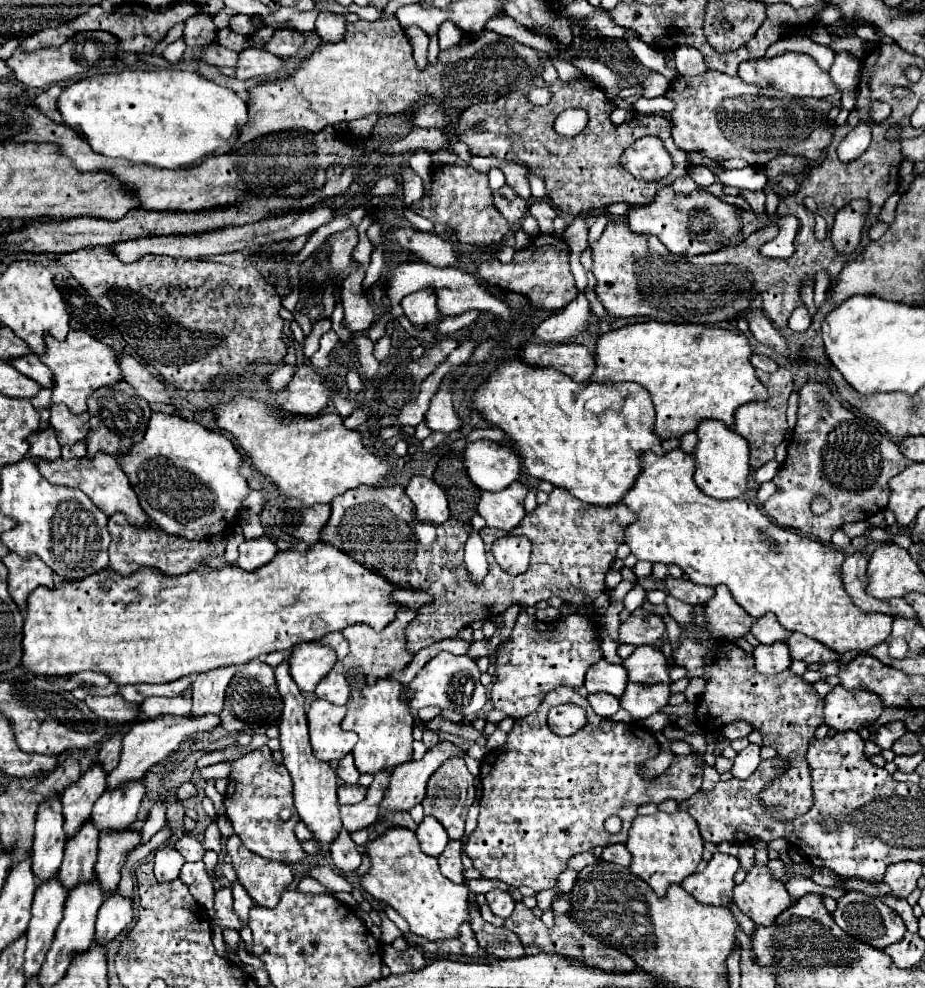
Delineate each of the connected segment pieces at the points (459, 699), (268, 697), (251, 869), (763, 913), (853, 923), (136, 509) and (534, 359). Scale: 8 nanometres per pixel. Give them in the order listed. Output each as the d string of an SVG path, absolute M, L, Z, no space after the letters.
M438 653L432 661L428 661L420 673L414 677L414 681L408 685L410 689L414 689L414 695L410 699L410 707L414 711L428 707L428 705L436 705L440 709L452 709L462 713L464 717L472 717L476 713L480 713L480 709L486 703L486 689L480 683L480 669L474 663L474 659L466 657L466 655L452 655L452 653Z
M254 659L246 665L236 667L236 675L232 677L228 689L226 689L226 701L224 709L220 713L222 727L226 731L240 731L240 733L256 733L262 731L266 725L272 725L280 719L282 713L282 701L276 691L274 671L270 665L262 663L260 659Z
M238 835L228 837L226 853L232 857L232 867L238 875L238 883L248 891L256 905L274 907L280 901L280 893L292 883L292 871L286 863L266 861L248 851Z
M754 865L744 883L734 887L734 903L756 925L770 925L792 903L792 897L768 867Z
M846 893L842 899L838 899L838 909L834 911L834 921L838 925L842 925L842 929L856 937L862 943L868 943L876 949L884 949L892 943L902 941L904 933L906 933L906 925L902 921L902 917L898 917L898 913L894 913L888 905L884 905L878 897L868 897L864 893Z
M96 453L96 457L82 457L74 461L66 461L60 457L58 461L36 461L36 467L54 485L70 485L82 489L92 499L92 503L106 515L114 515L120 511L126 513L126 517L134 525L150 525L150 519L138 505L138 497L134 495L128 477L122 473L118 465L118 457L110 453Z
M530 343L522 359L536 367L554 367L574 381L588 381L596 369L594 355L582 345L536 345Z

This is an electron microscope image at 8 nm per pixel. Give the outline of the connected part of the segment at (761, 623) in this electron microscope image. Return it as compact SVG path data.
M766 613L766 615L758 617L758 619L754 621L750 633L752 633L760 643L786 641L786 637L790 635L790 631L786 631L772 613Z

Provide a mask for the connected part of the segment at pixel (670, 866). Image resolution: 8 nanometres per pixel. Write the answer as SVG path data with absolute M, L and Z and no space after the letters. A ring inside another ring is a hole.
M676 811L672 815L668 813L656 813L656 815L638 815L630 827L628 851L632 853L630 871L638 877L642 877L658 897L662 897L672 883L682 883L684 877L692 875L702 859L704 841L698 833L698 823L690 813Z

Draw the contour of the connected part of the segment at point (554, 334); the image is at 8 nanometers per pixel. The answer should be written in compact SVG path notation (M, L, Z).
M584 295L574 299L564 309L550 315L550 321L542 321L538 325L538 333L542 341L548 343L572 343L580 333L590 327L590 305Z

